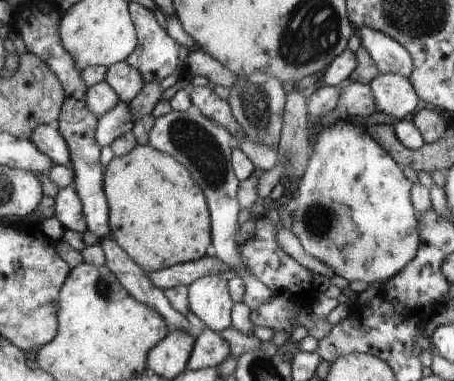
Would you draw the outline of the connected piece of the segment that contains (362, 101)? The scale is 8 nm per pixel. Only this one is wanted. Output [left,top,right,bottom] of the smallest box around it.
[339,80,379,117]

